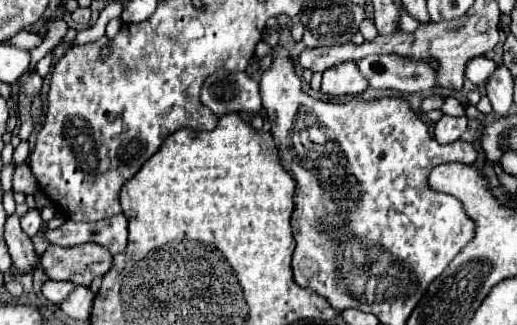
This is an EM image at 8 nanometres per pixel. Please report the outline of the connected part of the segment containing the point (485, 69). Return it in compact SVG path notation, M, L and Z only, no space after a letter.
M476 57L466 63L466 79L470 79L476 87L484 87L488 81L488 75L496 69L496 63L488 57Z

